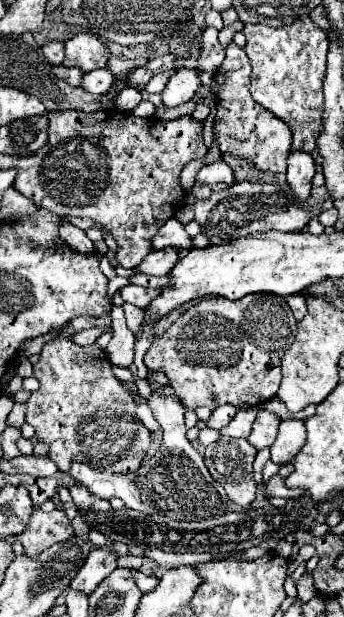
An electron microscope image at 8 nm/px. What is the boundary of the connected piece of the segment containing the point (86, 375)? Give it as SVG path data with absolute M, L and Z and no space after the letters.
M73 334L57 336L53 342L45 344L41 350L39 362L33 366L35 378L39 380L39 390L31 394L31 398L25 402L27 406L27 424L35 428L35 436L39 442L49 446L49 458L57 464L61 472L69 472L71 462L83 462L91 468L101 468L107 472L135 472L149 448L151 432L143 426L143 422L137 418L135 408L137 404L133 398L121 388L121 382L111 372L111 362L105 356L105 352L93 344L93 346L77 346L73 344Z

